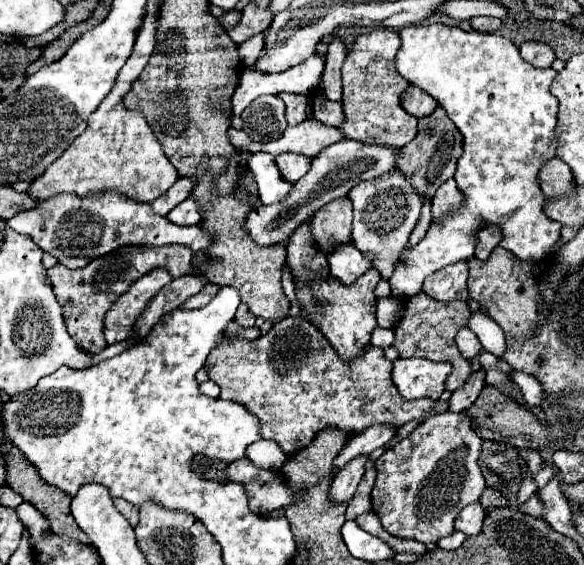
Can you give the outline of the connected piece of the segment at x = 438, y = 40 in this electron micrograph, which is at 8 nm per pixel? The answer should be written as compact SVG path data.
M414 24L402 28L400 38L402 46L396 54L396 70L410 84L420 86L432 98L436 98L438 104L444 106L448 118L464 136L464 154L460 156L458 170L454 174L454 180L458 184L458 190L464 194L464 200L456 210L450 210L448 216L432 222L418 244L410 248L406 246L400 252L394 274L390 278L392 294L396 298L388 296L378 300L376 316L380 328L396 328L396 322L400 322L400 316L404 316L404 306L400 300L420 294L426 276L448 264L472 258L476 248L476 234L480 232L480 228L498 226L502 230L502 248L510 250L520 260L544 258L560 238L560 224L546 218L546 214L542 212L544 194L540 186L536 186L536 172L540 170L544 160L554 156L556 148L552 134L556 128L558 100L550 94L550 84L554 82L558 72L552 68L534 68L520 56L514 42L500 34L482 34L474 30L466 32L458 26L446 24Z

